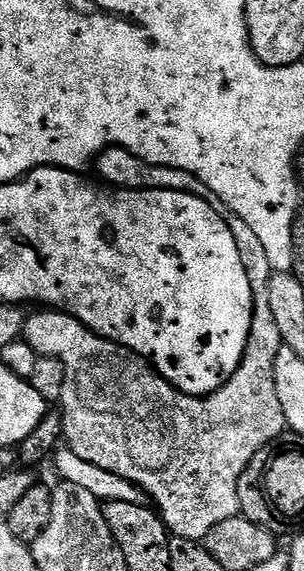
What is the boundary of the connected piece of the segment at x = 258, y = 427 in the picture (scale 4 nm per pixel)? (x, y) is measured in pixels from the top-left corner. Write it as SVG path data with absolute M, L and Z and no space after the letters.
M234 219L231 227L235 234L235 242L239 246L239 254L243 258L245 268L251 278L255 303L253 306L253 322L251 324L251 334L249 335L249 345L245 351L245 356L241 360L241 365L235 370L233 377L230 378L218 392L211 392L207 396L188 396L185 392L178 390L167 378L160 376L157 369L154 368L145 357L137 352L131 351L129 348L124 348L122 344L116 344L102 336L96 336L90 328L83 326L83 322L79 322L73 316L68 316L66 312L56 310L38 311L41 313L39 313L34 320L32 317L32 319L26 323L23 333L23 338L36 350L38 357L50 356L51 358L59 358L69 371L71 396L73 392L73 396L77 401L75 401L66 412L63 412L63 440L67 448L77 454L79 458L83 458L84 461L95 463L97 466L109 470L113 474L117 474L119 477L129 479L131 483L137 484L138 487L146 493L148 499L155 505L156 511L159 513L161 519L164 520L165 525L169 527L169 531L173 536L198 542L204 541L205 535L215 526L219 526L219 522L227 522L227 518L231 518L240 513L241 502L237 491L239 490L241 476L249 469L249 463L252 462L260 452L266 451L266 449L274 443L272 440L275 439L281 431L284 433L287 428L285 415L283 414L283 406L279 406L279 390L275 390L275 362L283 347L279 326L275 324L275 314L271 314L271 306L269 305L269 299L271 298L271 280L275 273L271 262L267 258L267 250L263 250L263 242L259 242L259 234L255 234L255 230L251 230L251 226L247 226L247 222L243 222L239 219Z

